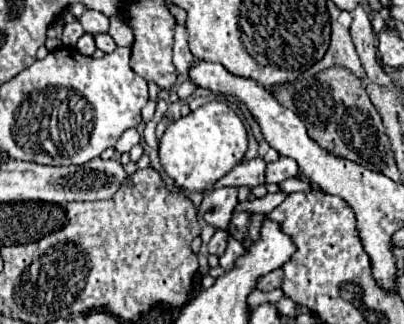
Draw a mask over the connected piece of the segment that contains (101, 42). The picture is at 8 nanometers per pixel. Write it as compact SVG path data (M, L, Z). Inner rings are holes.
M95 35L95 45L97 45L97 49L101 49L103 53L109 53L109 51L115 51L115 49L117 49L115 41L111 39L111 35Z

